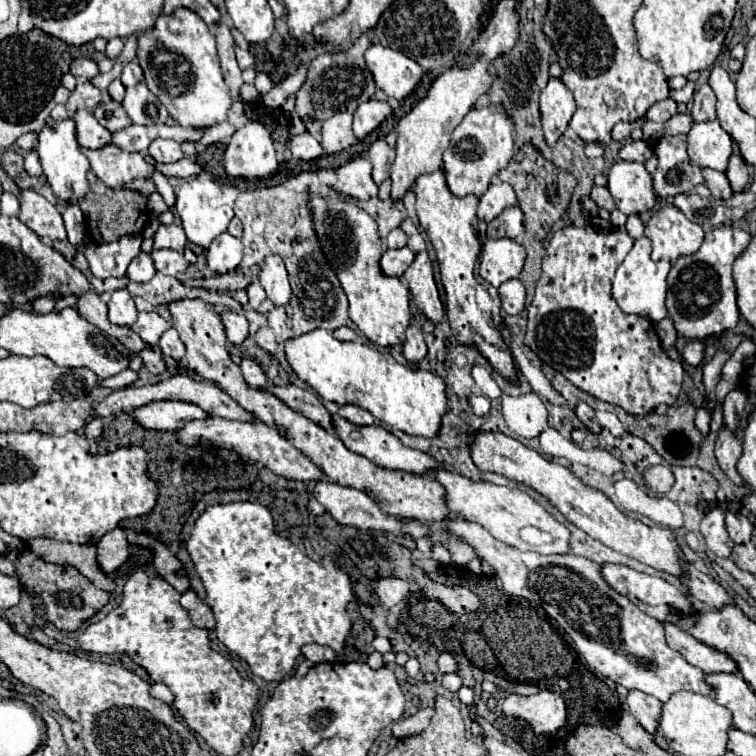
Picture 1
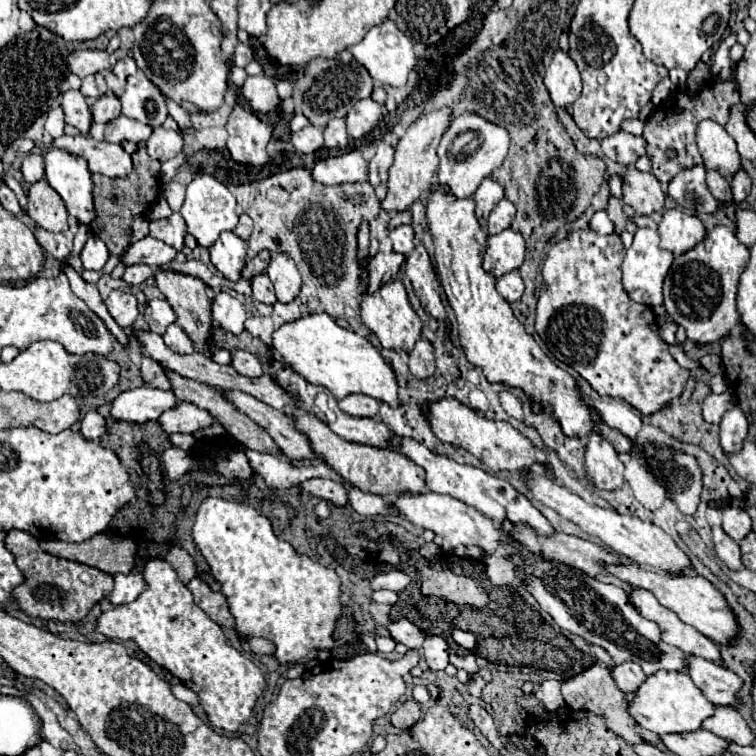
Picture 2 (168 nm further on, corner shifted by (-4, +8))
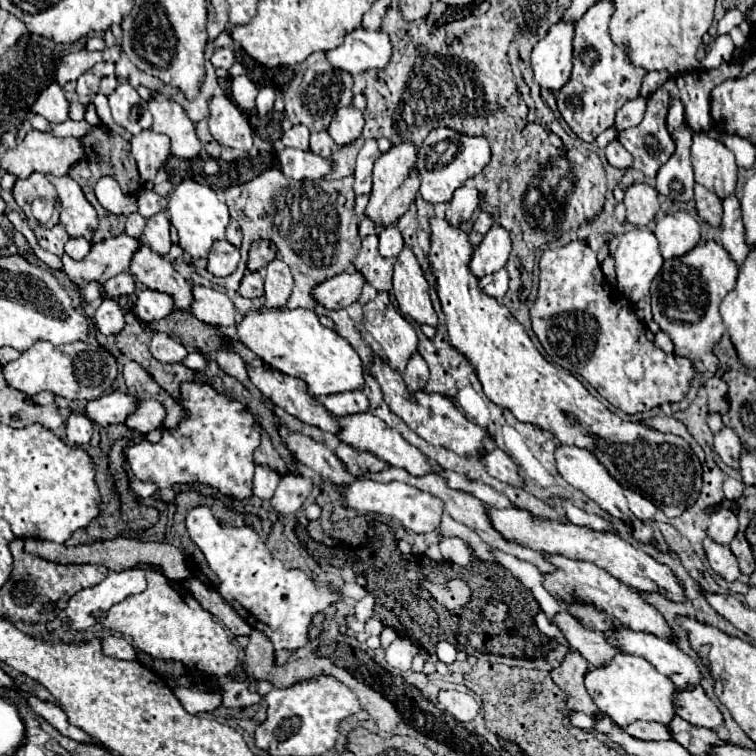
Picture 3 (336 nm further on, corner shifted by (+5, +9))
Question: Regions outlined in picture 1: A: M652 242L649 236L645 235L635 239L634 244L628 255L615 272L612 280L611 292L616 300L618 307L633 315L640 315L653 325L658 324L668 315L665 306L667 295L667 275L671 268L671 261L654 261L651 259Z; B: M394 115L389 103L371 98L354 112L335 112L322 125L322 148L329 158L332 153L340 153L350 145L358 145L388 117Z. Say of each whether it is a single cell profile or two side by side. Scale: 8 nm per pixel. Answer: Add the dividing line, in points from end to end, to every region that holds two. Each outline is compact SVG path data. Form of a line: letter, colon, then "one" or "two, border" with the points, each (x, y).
A: one
B: two, border (353, 112), (351, 130), (358, 143)

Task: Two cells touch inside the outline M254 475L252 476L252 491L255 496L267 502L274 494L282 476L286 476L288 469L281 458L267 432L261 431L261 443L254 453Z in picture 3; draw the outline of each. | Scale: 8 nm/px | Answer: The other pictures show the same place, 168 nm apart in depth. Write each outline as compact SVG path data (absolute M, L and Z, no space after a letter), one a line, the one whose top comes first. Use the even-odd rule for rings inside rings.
M261 431L261 443L255 450L254 462L256 465L268 466L268 469L276 472L279 477L286 476L288 473L285 461L276 452L270 442L270 436L264 431Z
M256 465L252 476L252 491L255 496L267 502L274 494L281 477L268 466Z

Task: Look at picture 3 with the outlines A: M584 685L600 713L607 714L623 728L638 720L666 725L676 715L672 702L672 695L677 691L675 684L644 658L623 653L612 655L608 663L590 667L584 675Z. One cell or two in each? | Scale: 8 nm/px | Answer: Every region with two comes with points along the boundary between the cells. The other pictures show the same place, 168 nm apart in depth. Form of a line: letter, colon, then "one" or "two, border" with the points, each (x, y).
A: one

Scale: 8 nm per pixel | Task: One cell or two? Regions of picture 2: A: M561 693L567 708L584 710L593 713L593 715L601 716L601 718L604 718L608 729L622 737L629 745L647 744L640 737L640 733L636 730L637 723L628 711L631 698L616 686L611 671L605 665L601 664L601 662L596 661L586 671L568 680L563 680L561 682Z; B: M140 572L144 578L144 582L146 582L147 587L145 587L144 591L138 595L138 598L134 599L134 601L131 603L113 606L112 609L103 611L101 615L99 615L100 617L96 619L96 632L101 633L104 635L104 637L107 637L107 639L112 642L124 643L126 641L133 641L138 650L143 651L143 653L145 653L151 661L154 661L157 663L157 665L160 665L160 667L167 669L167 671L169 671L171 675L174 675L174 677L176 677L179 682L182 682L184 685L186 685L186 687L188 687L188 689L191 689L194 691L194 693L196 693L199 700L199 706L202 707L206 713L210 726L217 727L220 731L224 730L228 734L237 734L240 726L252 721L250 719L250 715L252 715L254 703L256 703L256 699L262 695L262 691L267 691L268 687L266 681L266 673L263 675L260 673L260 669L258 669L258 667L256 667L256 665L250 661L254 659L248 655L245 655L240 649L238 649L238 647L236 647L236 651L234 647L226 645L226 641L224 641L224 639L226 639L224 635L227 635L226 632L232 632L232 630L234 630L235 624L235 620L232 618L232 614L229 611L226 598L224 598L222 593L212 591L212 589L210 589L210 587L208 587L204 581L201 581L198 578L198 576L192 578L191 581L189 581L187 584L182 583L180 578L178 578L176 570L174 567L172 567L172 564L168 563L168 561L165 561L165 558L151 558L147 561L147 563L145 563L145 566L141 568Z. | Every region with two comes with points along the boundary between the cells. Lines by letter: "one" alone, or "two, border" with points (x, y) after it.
A: one
B: two, border (187, 584), (192, 599), (226, 631)

